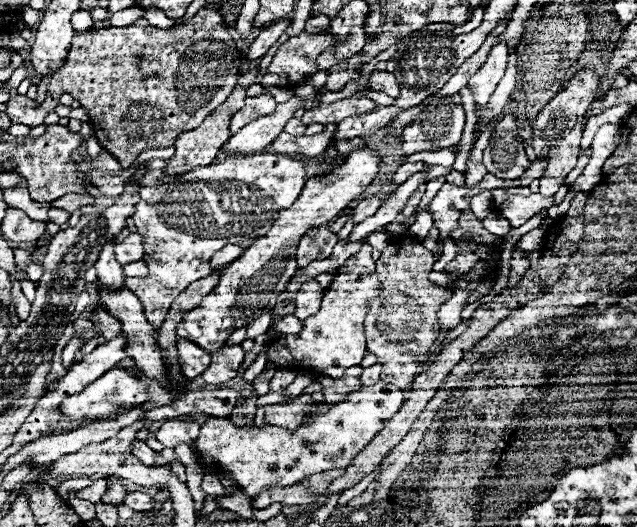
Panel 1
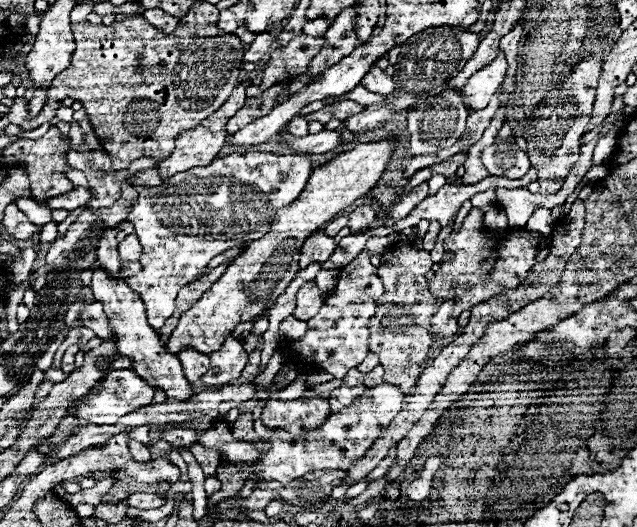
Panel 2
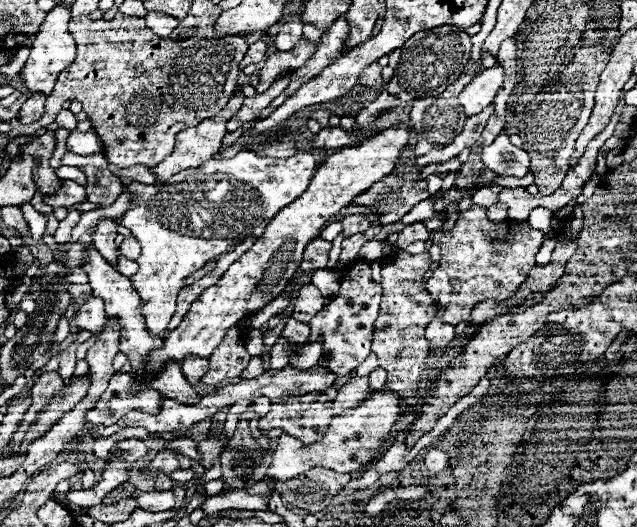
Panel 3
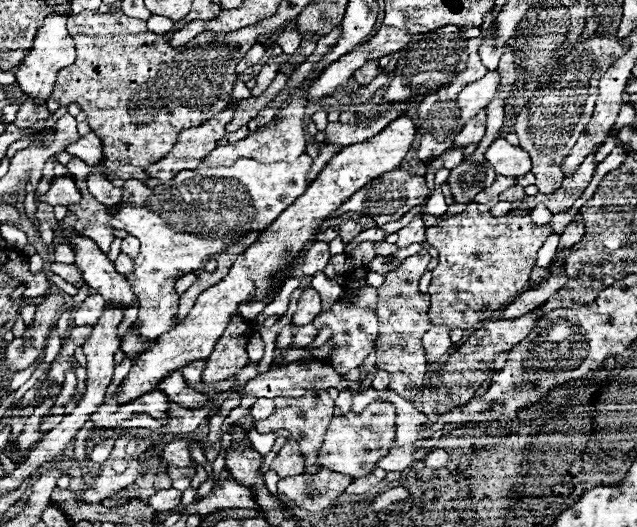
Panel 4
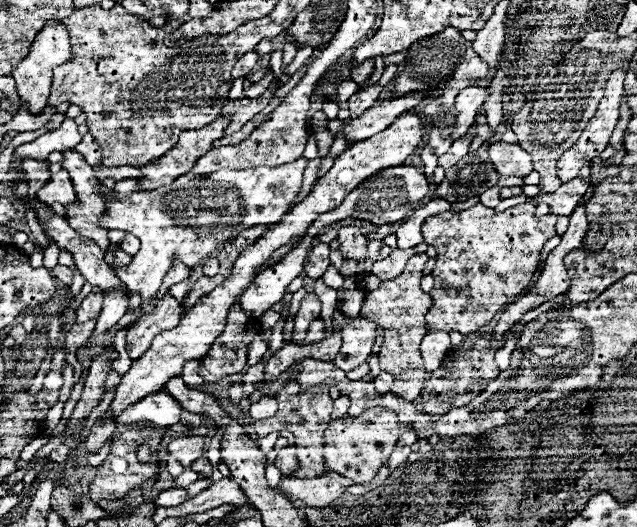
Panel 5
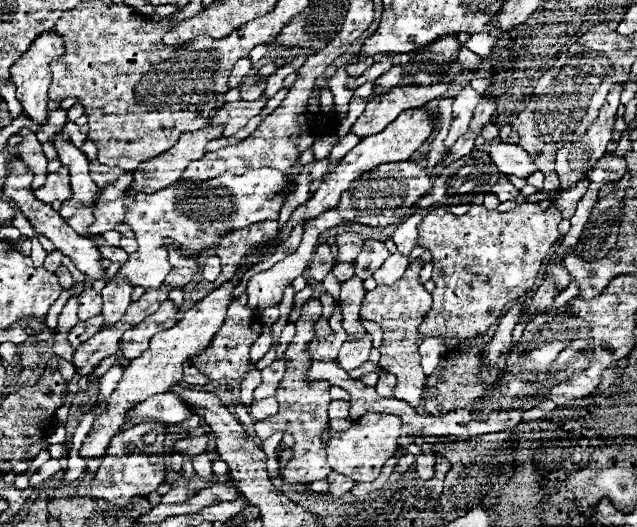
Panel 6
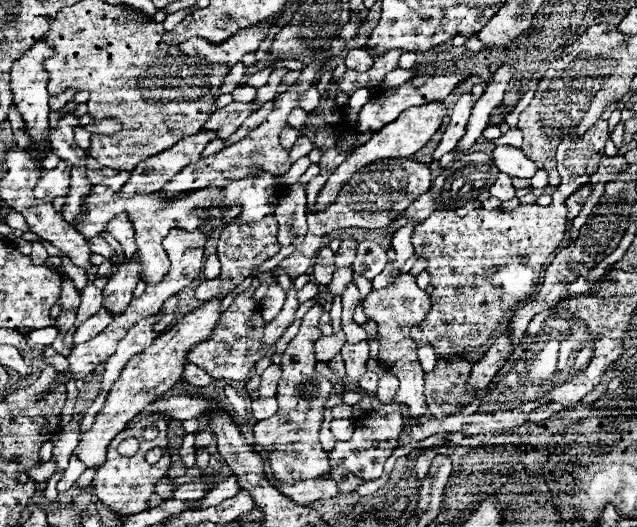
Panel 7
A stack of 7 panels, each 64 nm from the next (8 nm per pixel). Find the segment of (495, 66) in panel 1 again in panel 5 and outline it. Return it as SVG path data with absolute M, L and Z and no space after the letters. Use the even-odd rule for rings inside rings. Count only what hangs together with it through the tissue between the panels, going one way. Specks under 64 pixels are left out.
M468 86L468 88L460 90L460 94L456 96L456 102L454 102L456 122L454 122L454 132L450 134L450 140L456 140L468 132L468 128L474 124L476 112L484 104L486 96L488 96L488 88Z

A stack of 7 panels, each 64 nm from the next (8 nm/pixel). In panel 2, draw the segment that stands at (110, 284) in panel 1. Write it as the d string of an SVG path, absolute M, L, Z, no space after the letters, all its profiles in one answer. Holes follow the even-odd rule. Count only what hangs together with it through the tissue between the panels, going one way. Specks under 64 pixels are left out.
M106 228L102 234L100 234L100 240L98 240L98 248L96 248L96 254L98 254L98 262L104 266L104 270L108 274L112 274L114 278L118 278L118 272L120 272L120 260L118 260L118 240L116 240L116 228Z

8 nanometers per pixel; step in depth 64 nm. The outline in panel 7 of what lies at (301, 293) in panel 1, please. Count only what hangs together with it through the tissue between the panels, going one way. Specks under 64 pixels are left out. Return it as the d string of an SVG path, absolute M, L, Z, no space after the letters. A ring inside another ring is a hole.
M316 304L302 318L302 326L296 338L288 344L282 356L282 364L280 364L282 378L278 382L278 394L276 394L278 412L272 418L260 420L254 426L256 444L262 446L262 452L266 452L266 458L270 462L270 472L280 482L320 478L330 470L326 452L322 450L318 440L324 404L332 390L332 382L314 370L318 364L314 356L314 342L322 338L322 332L318 330L320 316L322 316L322 306Z

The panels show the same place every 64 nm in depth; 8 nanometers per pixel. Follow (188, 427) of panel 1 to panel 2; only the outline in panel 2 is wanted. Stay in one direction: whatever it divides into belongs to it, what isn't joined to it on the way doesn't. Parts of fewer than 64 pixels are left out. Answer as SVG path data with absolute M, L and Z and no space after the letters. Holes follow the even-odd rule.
M166 426L162 431L162 438L172 442L176 448L178 446L192 446L196 442L196 432L194 430L186 430L180 426Z

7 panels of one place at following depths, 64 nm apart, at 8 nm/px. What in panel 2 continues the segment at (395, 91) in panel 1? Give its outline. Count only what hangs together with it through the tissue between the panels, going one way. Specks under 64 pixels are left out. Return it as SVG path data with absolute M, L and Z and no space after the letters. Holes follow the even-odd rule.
M372 66L368 70L368 74L362 78L360 82L366 90L370 92L376 92L376 94L392 94L394 90L394 82L392 82L392 76L386 76L384 70L380 70L378 66Z

